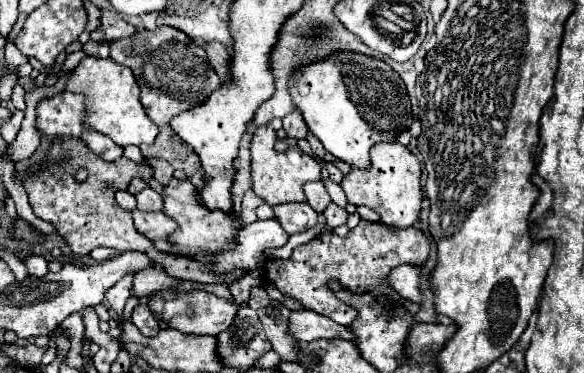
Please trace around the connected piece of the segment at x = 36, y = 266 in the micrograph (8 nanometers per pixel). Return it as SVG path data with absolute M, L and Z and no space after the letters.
M30 256L26 260L26 266L28 266L28 272L32 276L46 276L48 274L48 262L42 258L42 256Z

